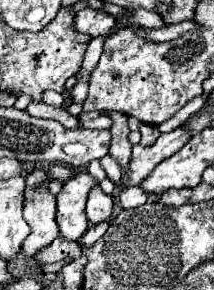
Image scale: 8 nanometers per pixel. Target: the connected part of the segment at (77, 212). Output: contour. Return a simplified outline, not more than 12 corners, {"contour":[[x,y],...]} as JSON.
{"contour":[[71,176],[57,194],[61,236],[79,240],[89,228],[85,202],[99,182]]}

